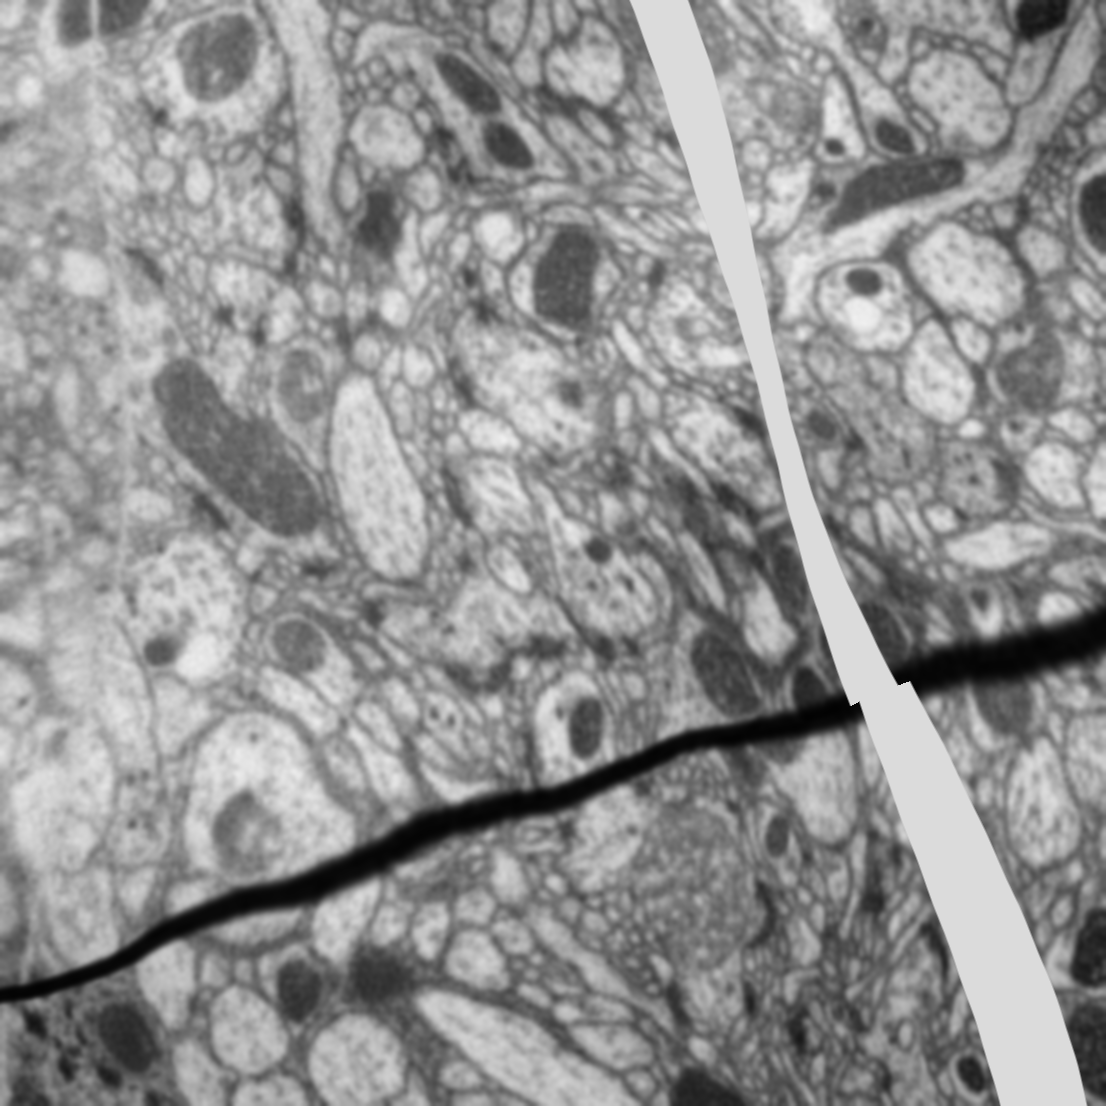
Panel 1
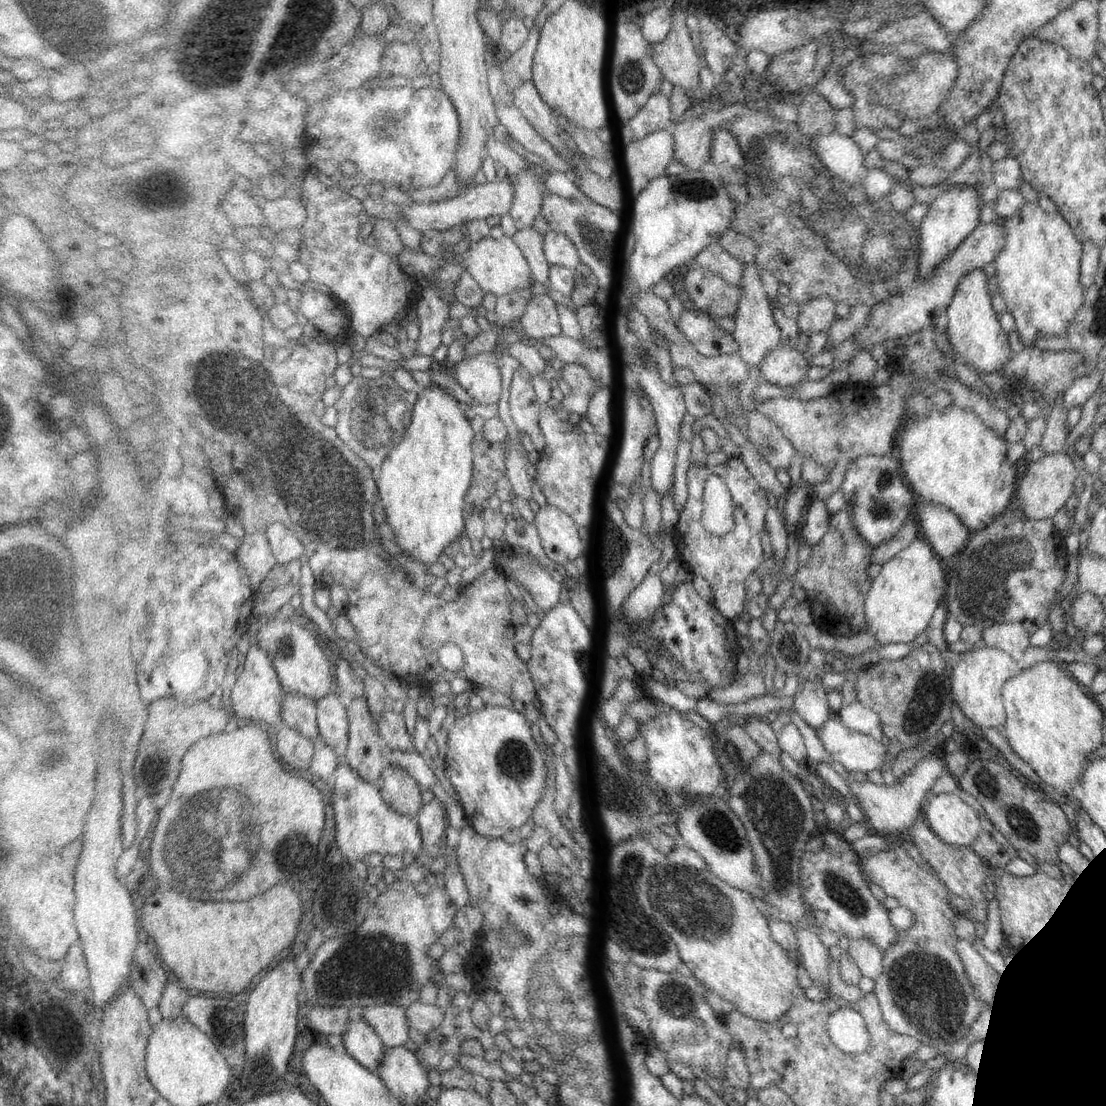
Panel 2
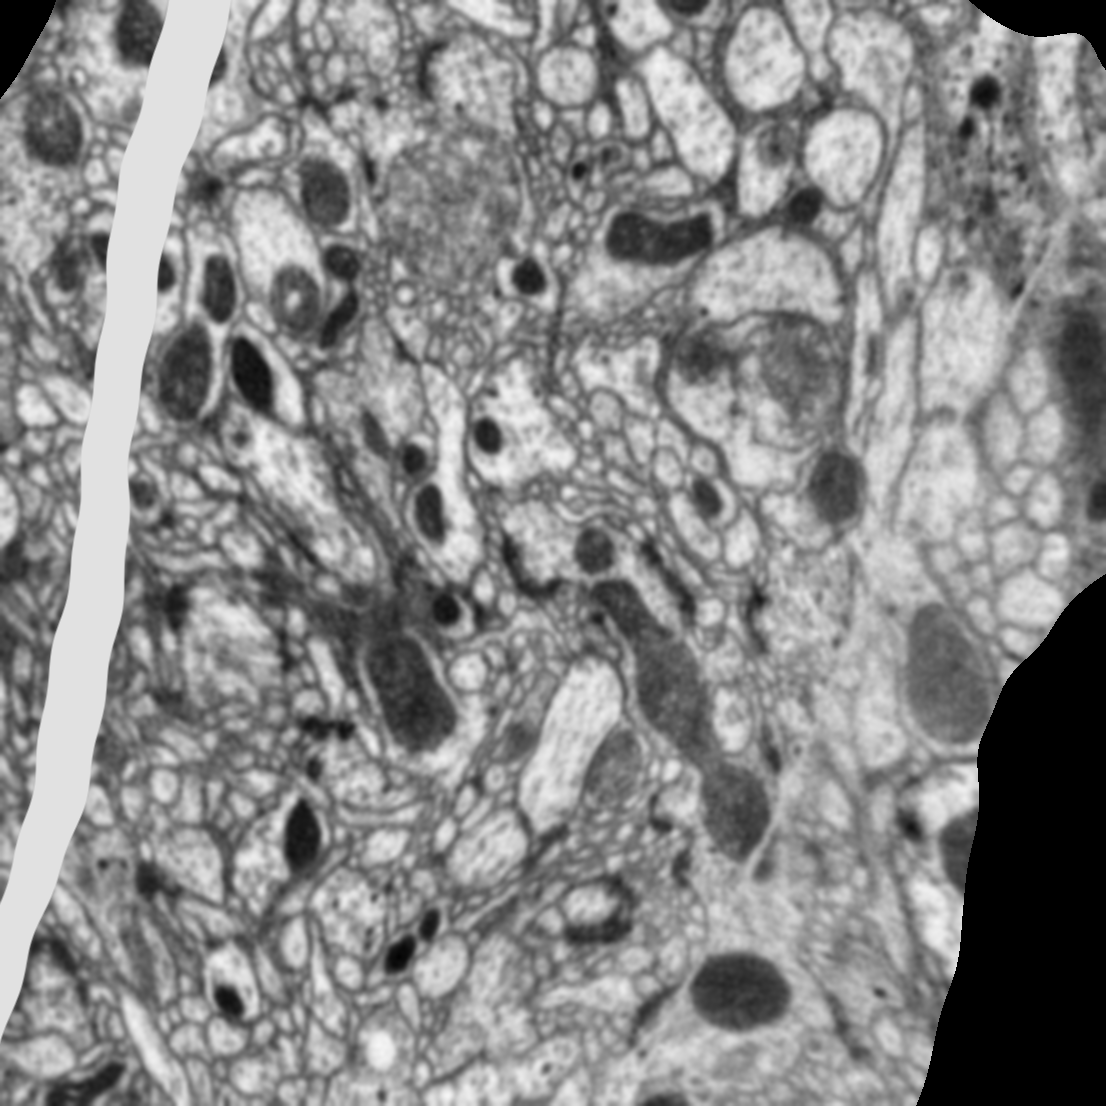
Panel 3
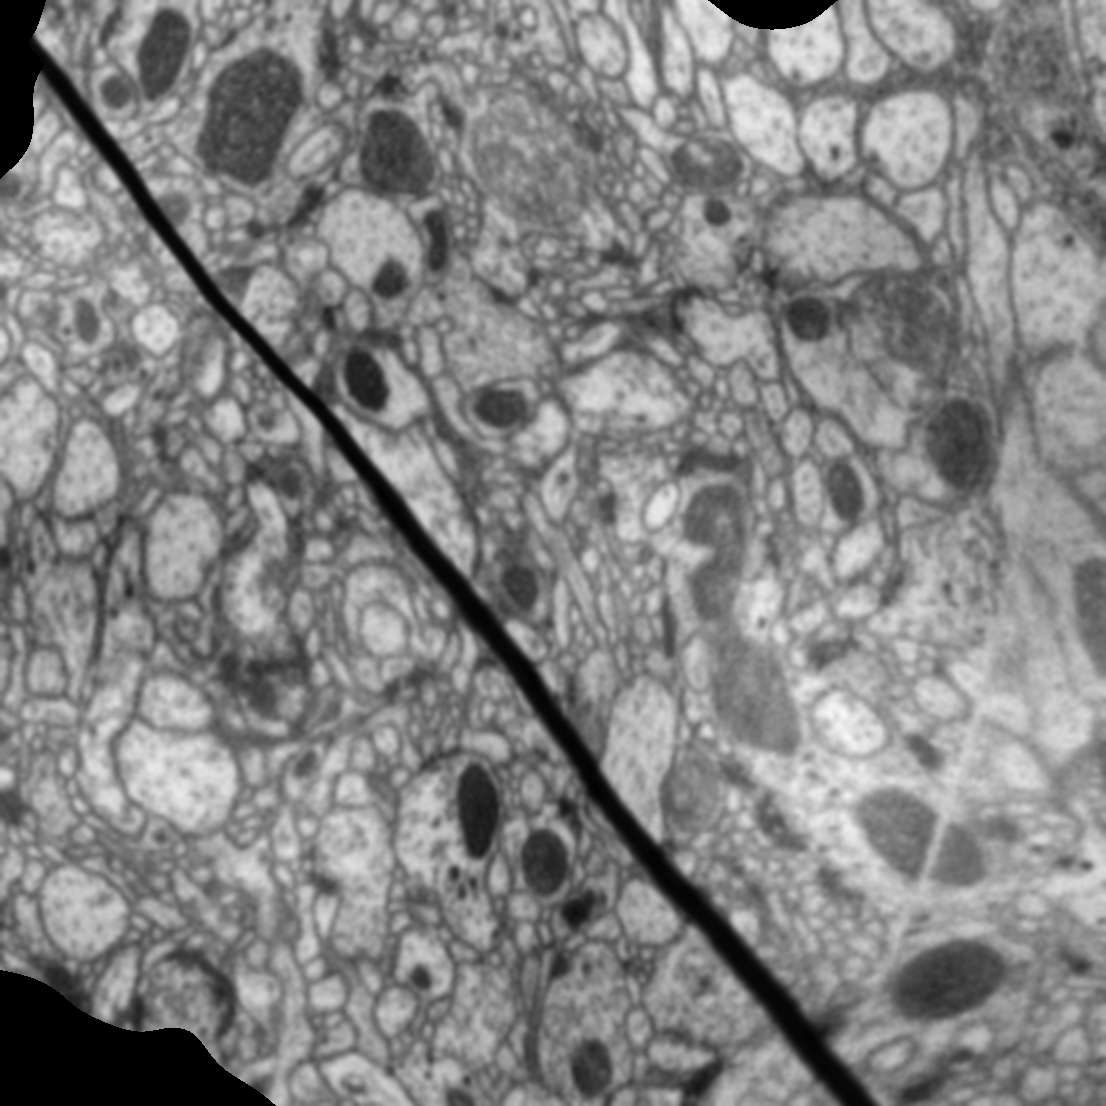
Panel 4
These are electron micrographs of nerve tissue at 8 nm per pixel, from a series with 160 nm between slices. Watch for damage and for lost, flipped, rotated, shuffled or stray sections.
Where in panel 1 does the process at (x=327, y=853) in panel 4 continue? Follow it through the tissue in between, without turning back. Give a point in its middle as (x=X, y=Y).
(x=593, y=123)

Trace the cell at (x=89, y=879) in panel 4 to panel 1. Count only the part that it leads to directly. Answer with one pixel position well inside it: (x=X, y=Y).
(x=949, y=85)

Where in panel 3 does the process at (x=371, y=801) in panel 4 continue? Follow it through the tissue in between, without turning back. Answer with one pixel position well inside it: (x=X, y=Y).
(x=162, y=785)

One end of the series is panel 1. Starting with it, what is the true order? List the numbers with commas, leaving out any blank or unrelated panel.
1, 2, 3, 4

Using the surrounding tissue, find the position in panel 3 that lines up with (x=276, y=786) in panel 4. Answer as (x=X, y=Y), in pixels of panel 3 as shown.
(x=118, y=765)

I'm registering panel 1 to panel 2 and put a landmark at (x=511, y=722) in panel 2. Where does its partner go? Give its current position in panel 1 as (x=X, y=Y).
(x=569, y=673)

